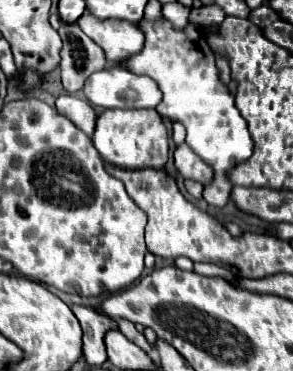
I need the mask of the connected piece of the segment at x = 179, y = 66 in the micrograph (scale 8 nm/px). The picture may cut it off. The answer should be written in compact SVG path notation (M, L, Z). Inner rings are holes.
M143 18L139 20L139 26L145 34L145 46L135 56L123 60L121 66L135 74L149 76L159 84L163 100L157 106L157 112L173 122L181 122L187 130L187 144L191 150L213 166L215 180L205 186L203 198L209 206L223 208L229 202L231 192L227 170L253 154L253 140L247 130L247 122L235 108L235 98L227 84L221 82L213 50L201 30L195 30L195 40L191 40L185 30L175 30L165 18L155 22Z

